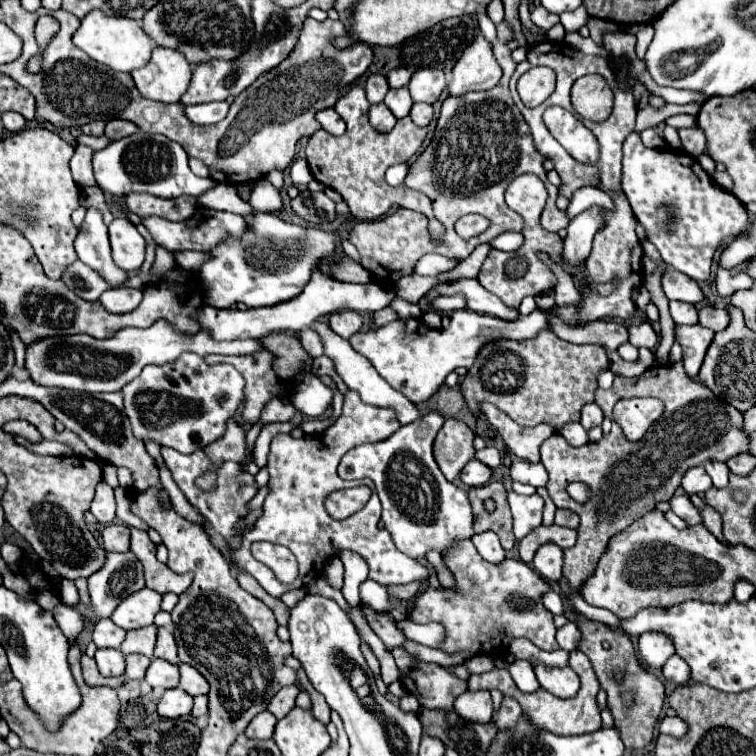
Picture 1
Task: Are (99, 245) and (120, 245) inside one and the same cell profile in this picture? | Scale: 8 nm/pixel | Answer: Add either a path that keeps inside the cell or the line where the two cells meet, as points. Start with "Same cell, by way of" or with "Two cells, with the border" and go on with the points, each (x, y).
Two cells, with the border (108, 226), (108, 236), (113, 261), (115, 262), (115, 265), (117, 265), (117, 267), (120, 267), (123, 271), (126, 271), (129, 275)

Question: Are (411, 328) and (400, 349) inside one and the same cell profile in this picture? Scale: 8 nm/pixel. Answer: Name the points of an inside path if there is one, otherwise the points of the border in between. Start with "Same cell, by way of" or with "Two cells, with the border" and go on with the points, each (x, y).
Same cell, by way of (407, 338)

